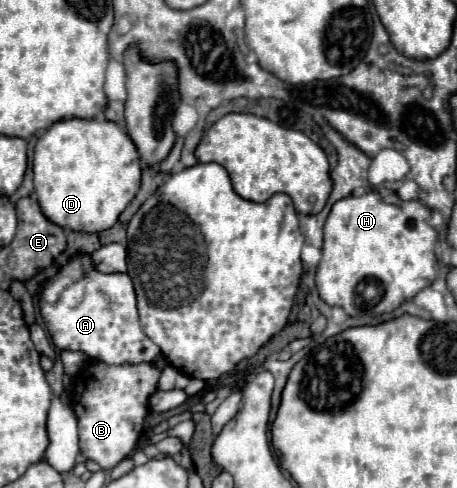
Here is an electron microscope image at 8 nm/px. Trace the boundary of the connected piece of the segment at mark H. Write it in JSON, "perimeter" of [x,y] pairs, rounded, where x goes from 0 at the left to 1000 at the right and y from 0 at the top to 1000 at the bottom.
{"perimeter":[[[801,393],[801,398],[779,398],[740,410],[726,422],[726,434],[713,451],[709,463],[709,504],[705,504],[705,533],[691,553],[691,586],[700,598],[700,611],[718,627],[740,627],[757,643],[775,643],[775,623],[779,623],[779,582],[796,570],[823,570],[840,582],[840,607],[836,615],[823,619],[832,623],[832,643],[853,643],[862,639],[884,615],[906,611],[923,590],[941,586],[954,574],[954,471],[937,459],[941,447],[941,426],[928,422],[915,410],[880,410],[871,398],[849,398],[836,402],[832,393]]]}

